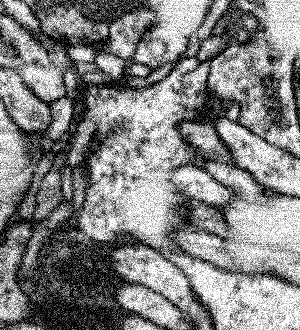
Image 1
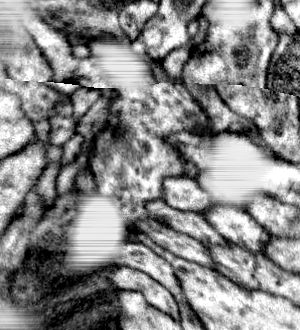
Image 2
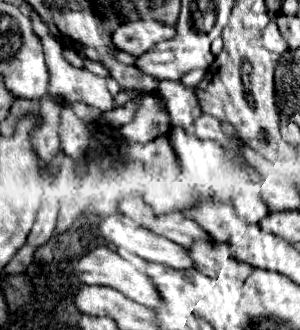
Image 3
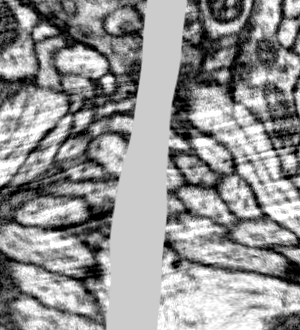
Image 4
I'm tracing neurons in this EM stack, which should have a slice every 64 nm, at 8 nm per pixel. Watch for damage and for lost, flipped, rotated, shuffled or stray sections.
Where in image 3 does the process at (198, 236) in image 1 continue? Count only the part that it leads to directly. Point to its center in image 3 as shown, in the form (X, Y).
(120, 231)

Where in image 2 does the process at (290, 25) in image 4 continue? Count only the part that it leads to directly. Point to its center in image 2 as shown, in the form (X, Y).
(281, 22)

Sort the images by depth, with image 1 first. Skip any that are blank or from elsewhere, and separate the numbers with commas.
1, 2, 3, 4

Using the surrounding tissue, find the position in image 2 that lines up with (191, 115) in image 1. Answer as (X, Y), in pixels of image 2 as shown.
(197, 129)

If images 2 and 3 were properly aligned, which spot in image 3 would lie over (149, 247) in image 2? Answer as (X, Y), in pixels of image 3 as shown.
(130, 259)

